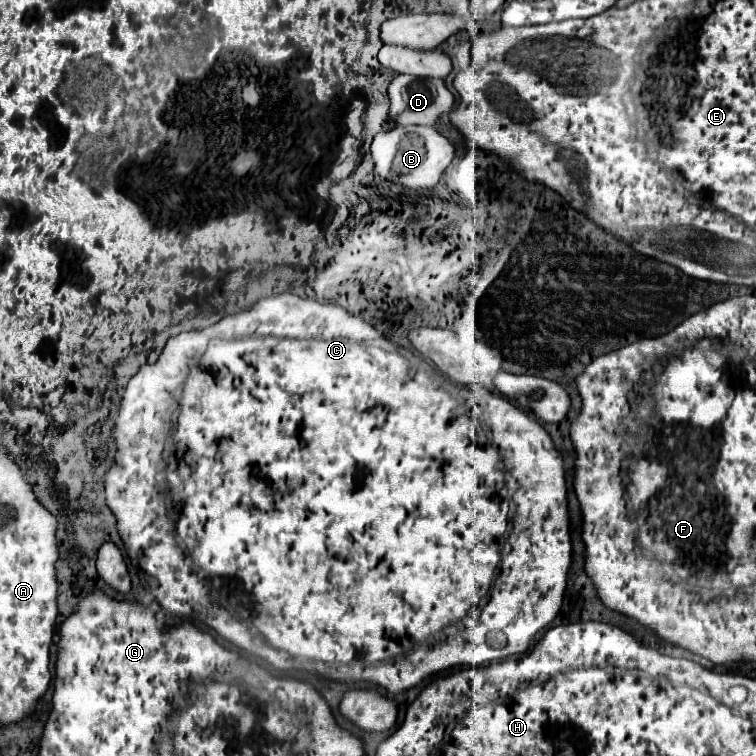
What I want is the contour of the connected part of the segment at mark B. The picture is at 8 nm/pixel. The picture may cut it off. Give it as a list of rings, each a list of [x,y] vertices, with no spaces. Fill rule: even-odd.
[[[396,126],[380,132],[372,142],[376,174],[406,188],[432,188],[454,158],[454,146],[432,126]]]

